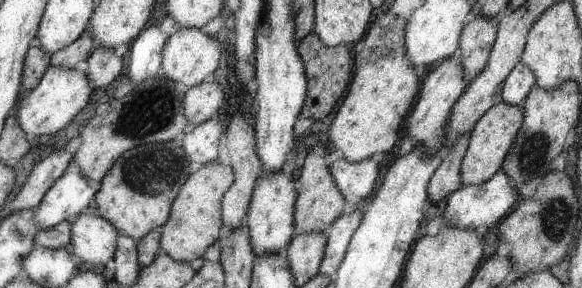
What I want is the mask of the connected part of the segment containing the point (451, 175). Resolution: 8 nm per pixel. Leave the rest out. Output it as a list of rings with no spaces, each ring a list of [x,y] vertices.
[[[470,133],[462,135],[459,142],[444,156],[443,163],[430,179],[429,199],[431,204],[446,199],[463,184],[461,181],[461,162],[467,151]]]

